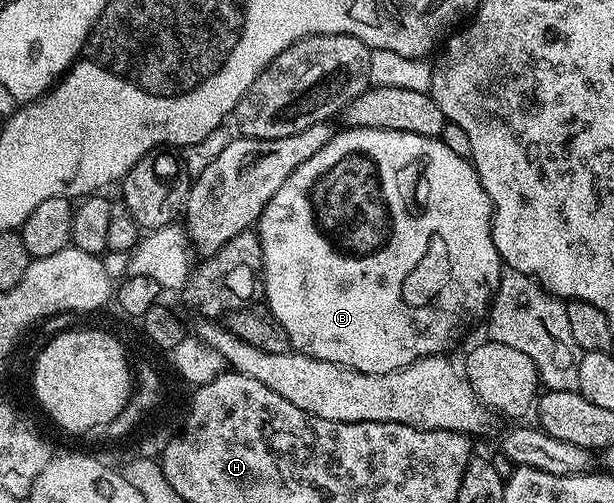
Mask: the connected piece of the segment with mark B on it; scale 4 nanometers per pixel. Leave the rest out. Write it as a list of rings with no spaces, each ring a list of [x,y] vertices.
[[[345,128],[338,131],[303,166],[299,166],[275,190],[271,202],[263,210],[255,225],[257,237],[261,239],[263,250],[263,300],[279,318],[279,326],[287,330],[287,338],[292,351],[305,356],[335,362],[363,374],[391,374],[400,368],[411,366],[424,356],[440,356],[448,353],[449,347],[476,322],[488,313],[493,296],[501,281],[503,261],[493,241],[493,204],[487,190],[483,190],[479,174],[466,157],[447,150],[440,138],[424,136],[414,132],[399,130],[379,130],[378,128]]]

